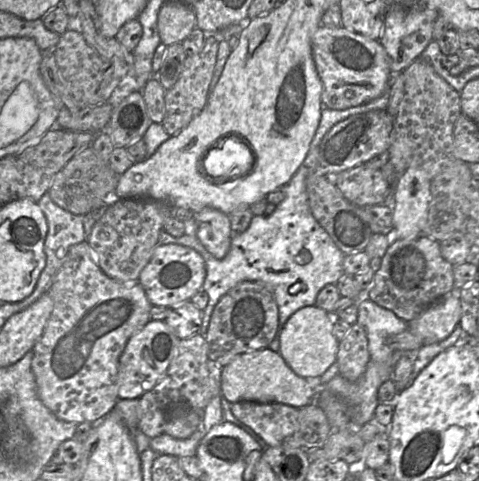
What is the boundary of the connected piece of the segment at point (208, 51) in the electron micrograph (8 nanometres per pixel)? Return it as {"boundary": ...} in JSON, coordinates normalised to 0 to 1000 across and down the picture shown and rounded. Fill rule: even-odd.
{"boundary":[[[430,73],[426,98],[409,114],[388,119],[382,146],[365,177],[344,193],[344,239],[338,260],[363,283],[384,268],[426,227],[451,135],[457,85],[453,73]]]}

